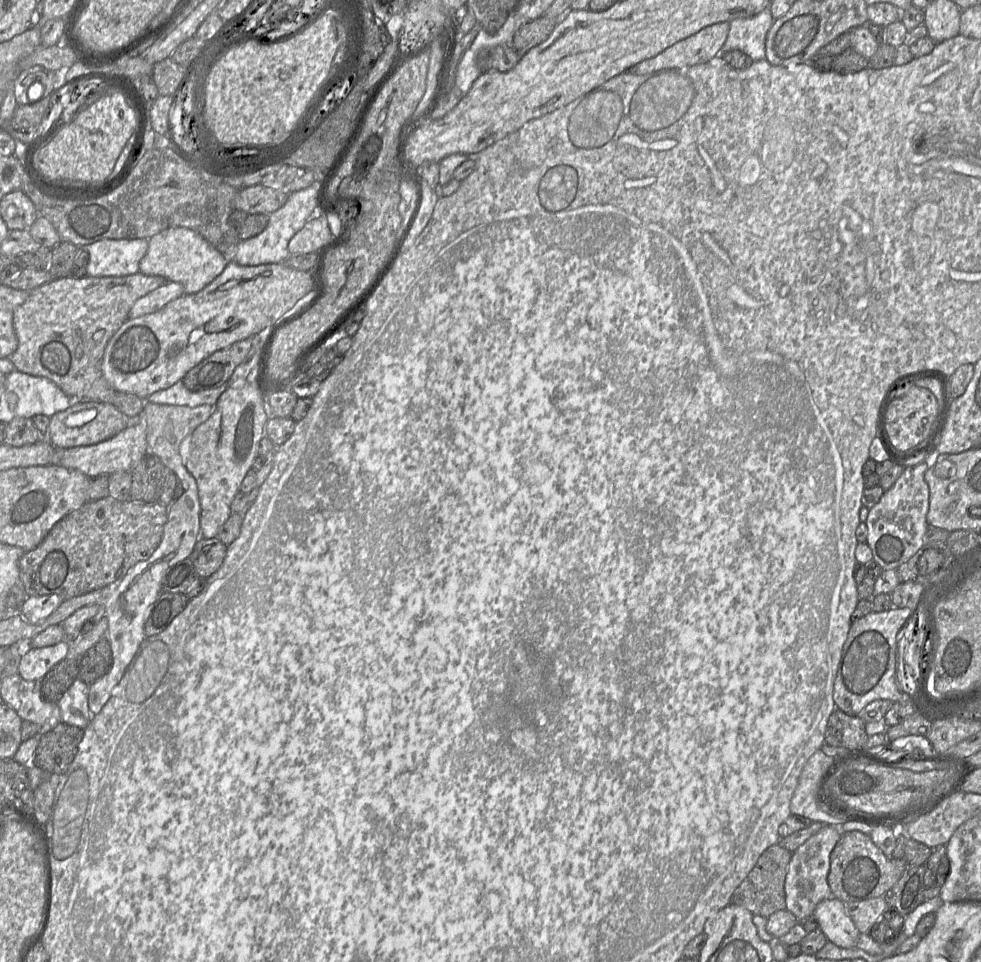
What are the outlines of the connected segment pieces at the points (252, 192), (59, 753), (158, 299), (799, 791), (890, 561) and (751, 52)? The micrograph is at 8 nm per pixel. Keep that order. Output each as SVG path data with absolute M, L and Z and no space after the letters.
M263 185L250 186L239 190L234 199L234 209L247 214L270 215L281 208L289 194Z
M60 722L45 734L38 734L40 740L35 752L35 764L48 774L63 774L76 756L84 729Z
M167 282L136 300L129 312L129 318L133 319L154 313L182 295L184 295L184 287L180 283Z
M822 749L816 751L806 762L798 785L790 802L790 812L809 819L812 823L809 827L797 831L787 837L781 838L778 844L790 852L794 852L804 844L811 836L820 831L824 825L841 827L847 821L852 821L851 817L832 800L825 791L825 785L832 774L839 767L840 763L823 752Z
M926 463L905 467L894 485L884 491L880 500L868 511L866 543L872 550L875 564L883 570L896 570L925 545L930 498L924 477L927 469Z
M767 8L752 17L729 21L729 32L718 55L740 50L754 62L764 60L766 36L774 20Z

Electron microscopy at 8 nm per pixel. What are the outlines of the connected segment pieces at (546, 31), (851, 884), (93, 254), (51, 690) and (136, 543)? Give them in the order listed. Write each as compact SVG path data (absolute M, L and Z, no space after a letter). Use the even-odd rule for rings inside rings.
M545 15L522 24L512 38L511 46L520 54L527 53L533 47L544 42L553 32L558 24Z
M860 831L845 832L831 852L827 882L833 896L841 902L858 902L884 897L901 878L904 869L903 861L888 858L869 835Z
M103 239L77 246L89 254L86 276L121 277L139 272L149 239Z
M83 657L65 658L54 665L41 680L41 691L44 698L58 703L72 683L80 679L80 668Z
M110 496L87 501L63 517L34 549L19 561L19 582L28 596L58 595L69 599L117 583L138 562L148 559L158 547L168 513L160 503L118 501Z

